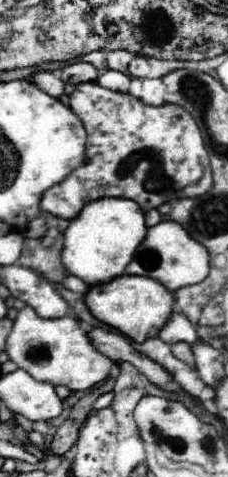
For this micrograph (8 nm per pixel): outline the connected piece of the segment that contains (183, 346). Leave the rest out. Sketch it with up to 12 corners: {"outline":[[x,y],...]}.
{"outline":[[173,343],[171,351],[187,365],[195,365],[191,345]]}

